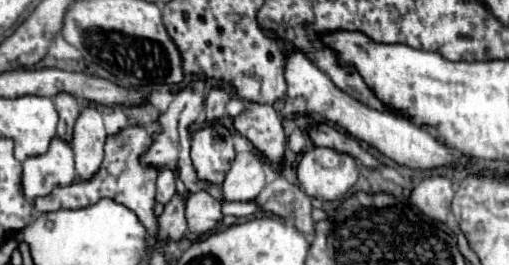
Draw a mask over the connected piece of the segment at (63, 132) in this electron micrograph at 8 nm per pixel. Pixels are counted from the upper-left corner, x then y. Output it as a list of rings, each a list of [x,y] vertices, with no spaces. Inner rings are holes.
[[[59,93],[53,97],[55,99],[55,107],[59,113],[59,125],[57,125],[57,135],[59,139],[71,143],[73,137],[73,125],[79,117],[79,103],[77,97],[69,95],[69,93]]]

